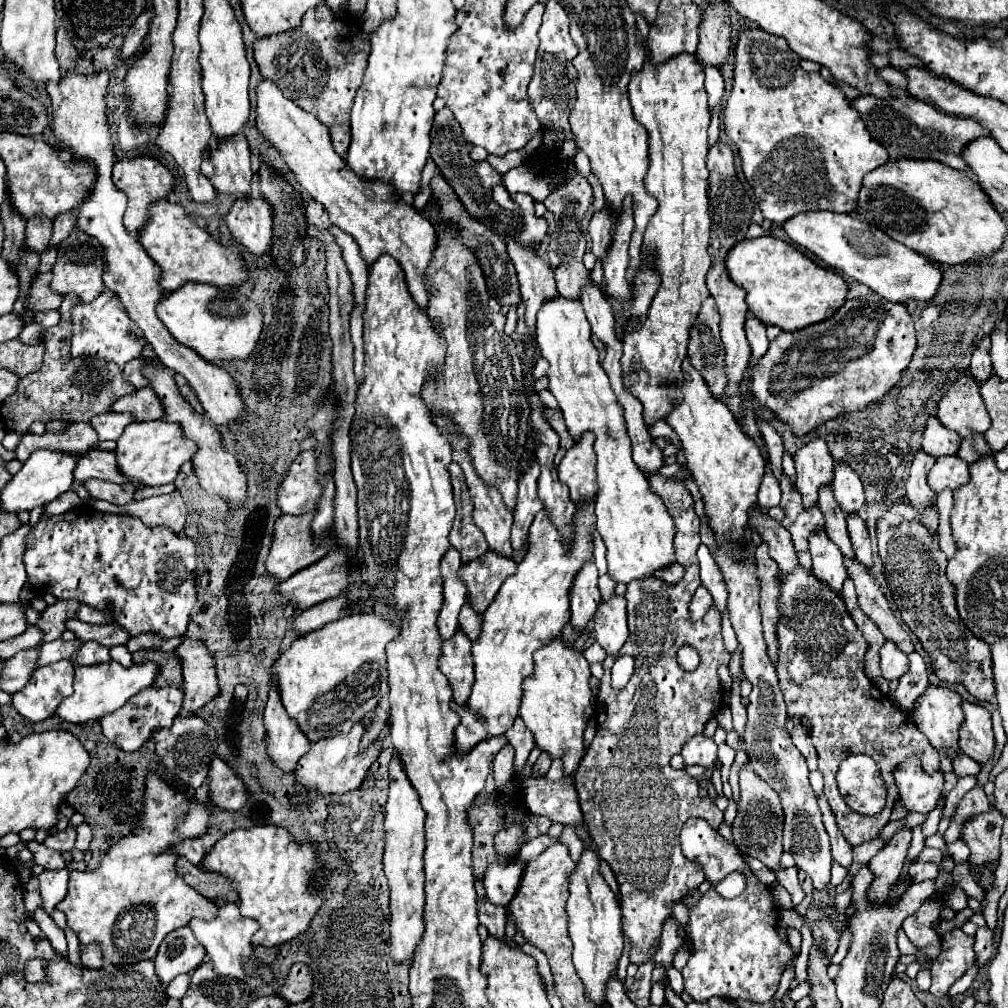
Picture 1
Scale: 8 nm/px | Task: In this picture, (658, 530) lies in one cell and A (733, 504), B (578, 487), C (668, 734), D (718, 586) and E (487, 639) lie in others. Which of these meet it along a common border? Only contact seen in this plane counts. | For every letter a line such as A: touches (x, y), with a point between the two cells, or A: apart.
A: apart
B: touches (595, 460)
C: touches (668, 515)
D: apart
E: touches (594, 515)

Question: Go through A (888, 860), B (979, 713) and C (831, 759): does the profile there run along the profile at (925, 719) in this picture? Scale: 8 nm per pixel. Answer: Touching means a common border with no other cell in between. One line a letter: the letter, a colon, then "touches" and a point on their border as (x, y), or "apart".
A: apart
B: touches (960, 724)
C: touches (922, 732)

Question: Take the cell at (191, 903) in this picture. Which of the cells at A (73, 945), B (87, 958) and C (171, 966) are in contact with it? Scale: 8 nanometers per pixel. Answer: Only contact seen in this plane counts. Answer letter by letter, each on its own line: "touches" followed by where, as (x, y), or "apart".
A: touches (74, 933)
B: touches (99, 948)
C: touches (167, 935)

